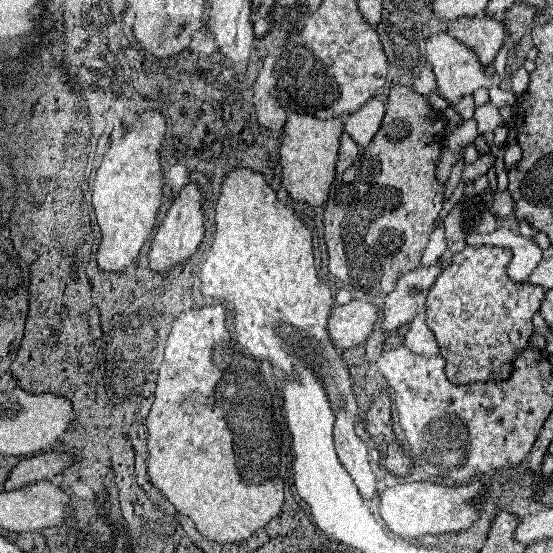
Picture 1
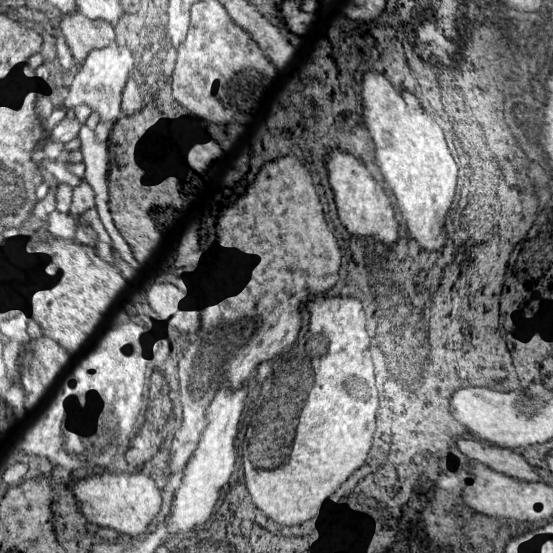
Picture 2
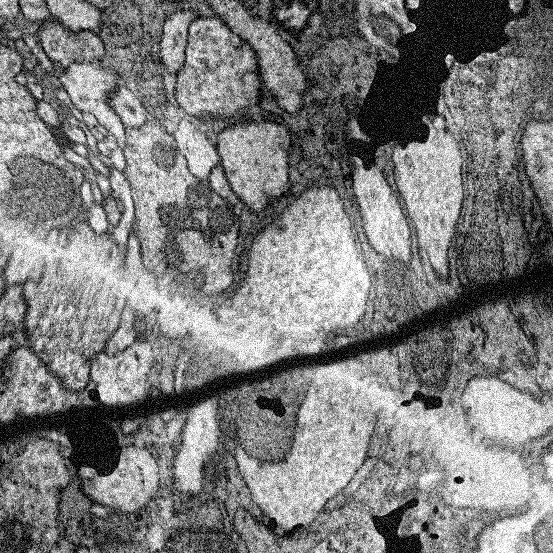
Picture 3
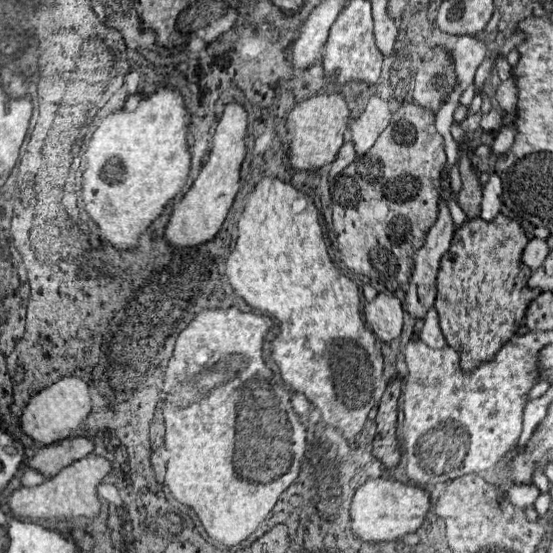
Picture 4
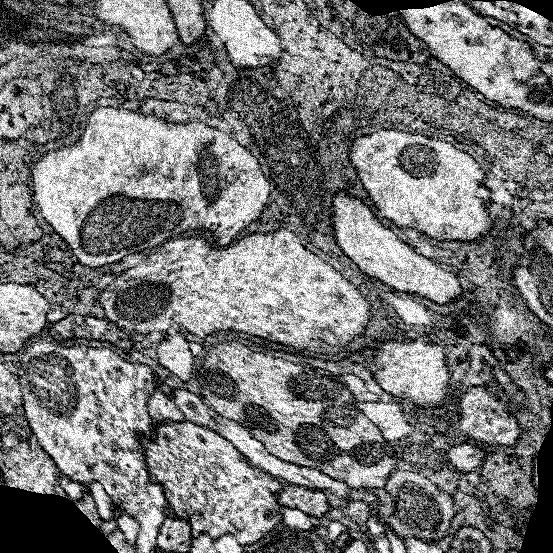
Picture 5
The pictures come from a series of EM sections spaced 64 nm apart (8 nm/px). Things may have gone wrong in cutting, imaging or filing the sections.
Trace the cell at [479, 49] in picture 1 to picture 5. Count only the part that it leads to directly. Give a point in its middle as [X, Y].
[469, 552]

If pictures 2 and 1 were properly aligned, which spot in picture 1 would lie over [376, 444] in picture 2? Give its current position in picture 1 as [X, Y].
[153, 465]

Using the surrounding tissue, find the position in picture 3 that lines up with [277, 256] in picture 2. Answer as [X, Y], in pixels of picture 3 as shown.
[314, 280]

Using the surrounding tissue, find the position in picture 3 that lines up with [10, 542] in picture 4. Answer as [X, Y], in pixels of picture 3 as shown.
[526, 537]

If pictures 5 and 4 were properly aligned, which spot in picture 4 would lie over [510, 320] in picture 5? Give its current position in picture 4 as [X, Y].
[255, 41]

